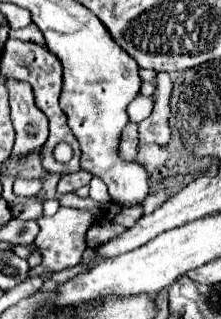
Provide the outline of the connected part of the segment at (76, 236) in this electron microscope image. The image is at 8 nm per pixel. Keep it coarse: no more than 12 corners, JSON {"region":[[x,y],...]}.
{"region":[[58,208],[38,220],[42,264],[30,276],[80,262],[90,210]]}

